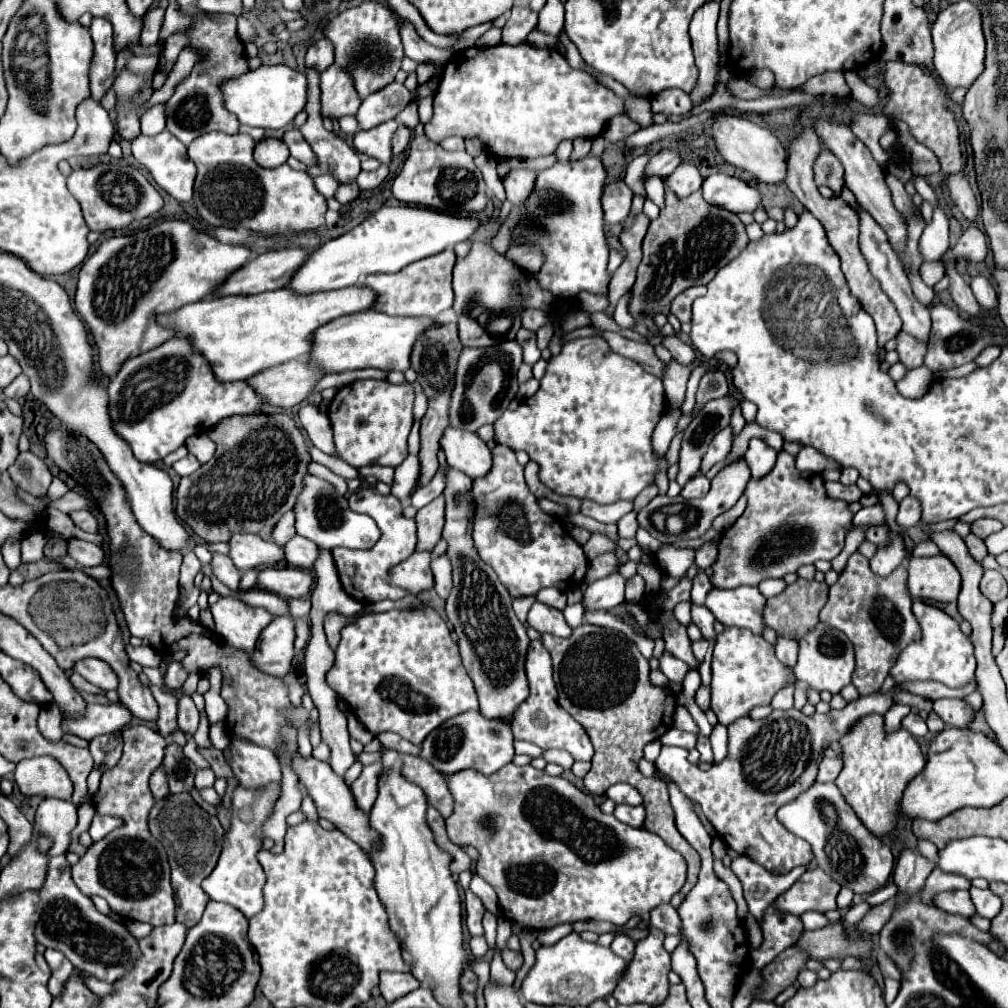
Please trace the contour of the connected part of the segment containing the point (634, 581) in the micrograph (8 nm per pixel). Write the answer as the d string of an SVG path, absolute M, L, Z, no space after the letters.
M635 574L625 586L625 600L627 602L639 602L645 594L643 590L645 590L645 580L639 574Z

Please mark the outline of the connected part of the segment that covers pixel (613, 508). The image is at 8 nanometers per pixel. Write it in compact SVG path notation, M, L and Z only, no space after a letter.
M581 500L581 514L595 518L601 524L617 524L621 516L633 510L633 502L629 500L617 500L615 504L595 504L591 500Z

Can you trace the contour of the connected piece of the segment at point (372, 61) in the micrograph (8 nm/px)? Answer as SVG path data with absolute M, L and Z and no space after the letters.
M363 2L355 8L339 12L337 18L327 22L323 36L335 48L335 64L351 72L359 98L367 98L379 88L385 88L401 70L401 60L405 54L399 36L399 24L391 10L381 2Z

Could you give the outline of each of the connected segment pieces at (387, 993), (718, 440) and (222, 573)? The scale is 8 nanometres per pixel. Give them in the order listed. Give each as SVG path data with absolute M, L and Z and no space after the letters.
M381 972L379 974L379 990L387 1002L395 1002L397 998L409 994L419 988L419 980L415 980L409 972Z
M727 426L727 428L723 428L715 438L713 438L713 442L711 442L711 452L707 452L705 454L705 458L703 458L703 464L701 464L701 472L705 474L705 472L709 472L717 462L721 462L721 460L725 460L727 456L729 456L729 452L731 452L731 446L733 446L733 430L731 430L731 426Z
M213 554L211 566L213 566L213 574L215 574L223 584L227 584L231 590L237 590L237 588L239 588L241 572L235 568L235 564L231 562L229 556Z

